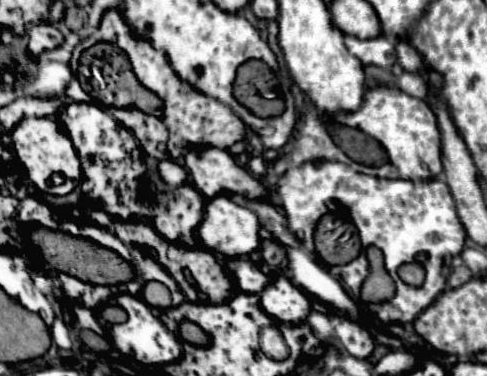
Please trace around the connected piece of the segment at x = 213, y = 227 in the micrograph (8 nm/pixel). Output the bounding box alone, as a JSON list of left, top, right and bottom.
[197,194,261,258]

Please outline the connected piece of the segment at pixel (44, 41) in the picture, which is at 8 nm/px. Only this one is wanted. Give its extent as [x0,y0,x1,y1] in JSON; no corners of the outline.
[27,24,63,60]

